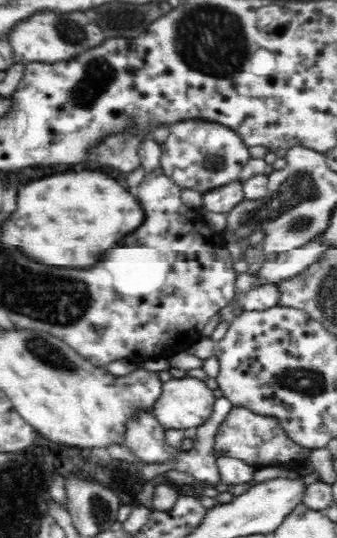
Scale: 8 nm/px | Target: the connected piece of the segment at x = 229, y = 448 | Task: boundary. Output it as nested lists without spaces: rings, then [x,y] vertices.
[[[247,407],[229,408],[228,415],[218,425],[214,437],[214,449],[216,457],[236,457],[245,461],[248,465],[257,468],[276,465],[291,465],[304,461],[306,448],[296,445],[281,429],[278,419],[265,417],[250,411]]]

